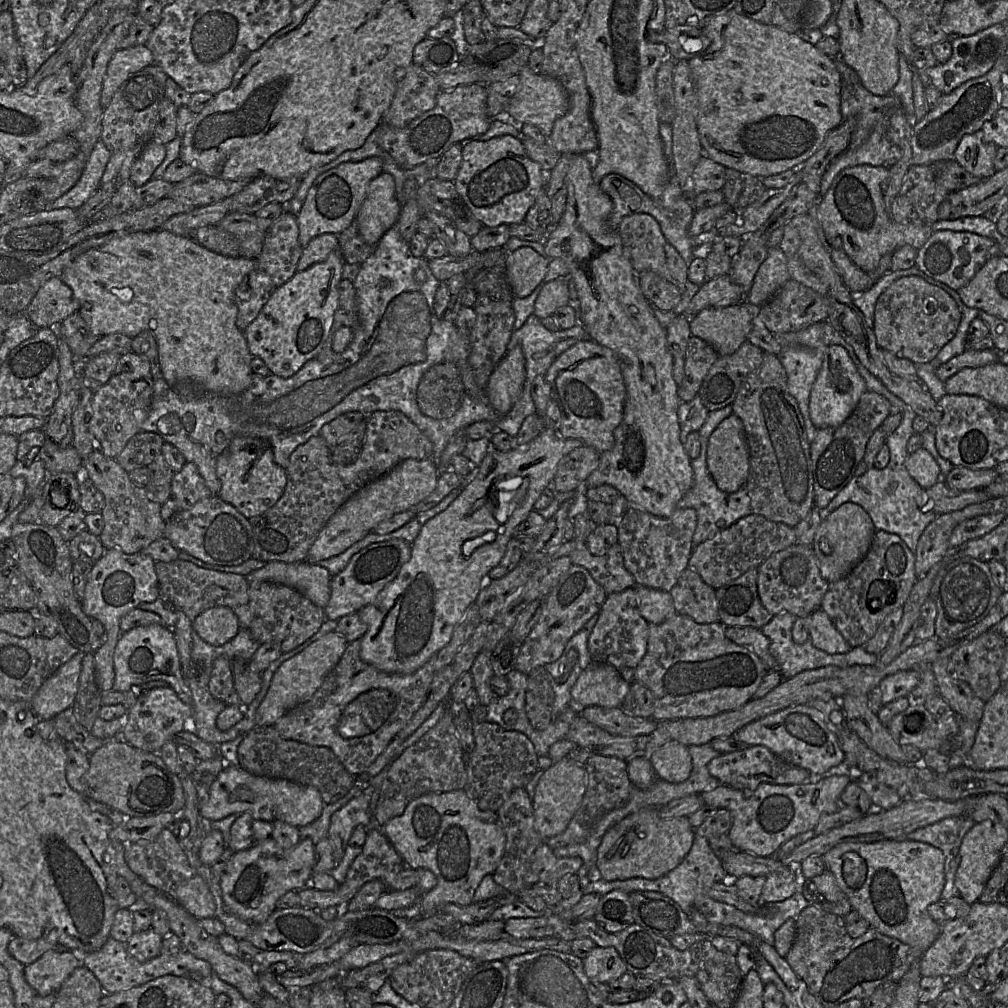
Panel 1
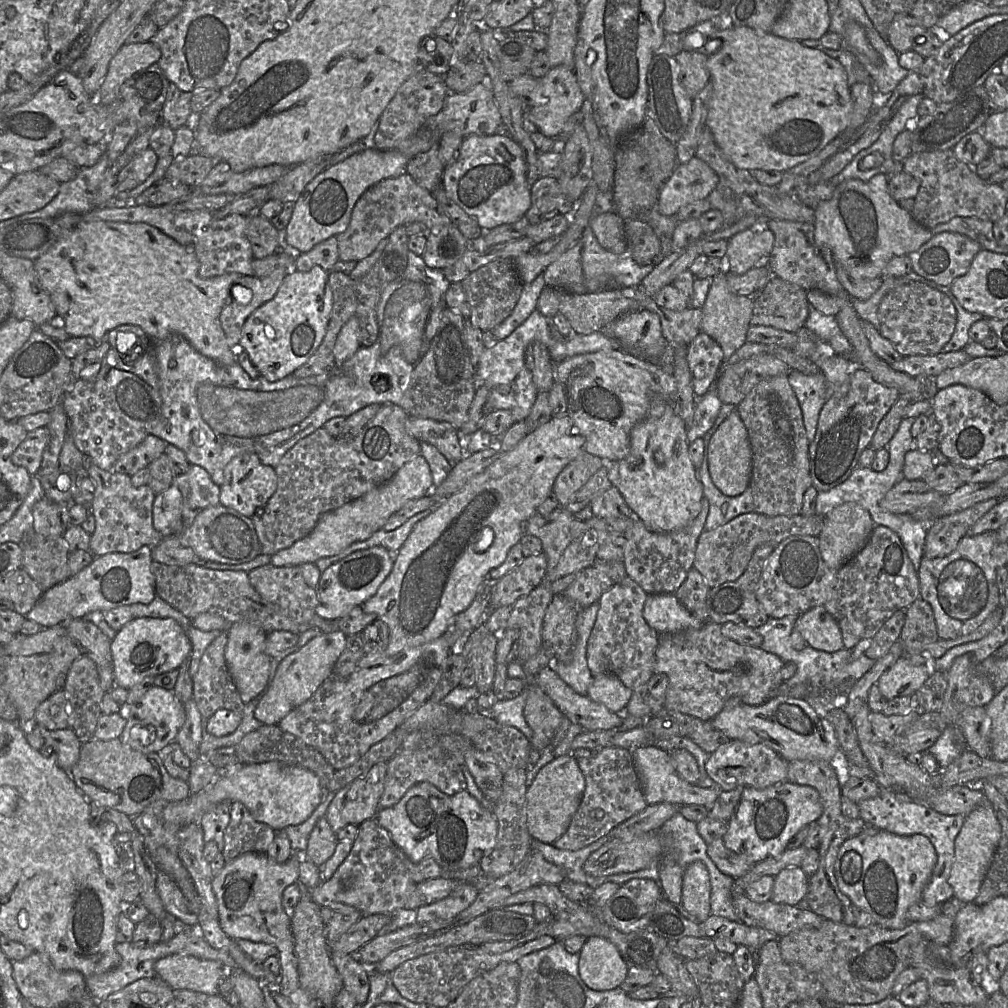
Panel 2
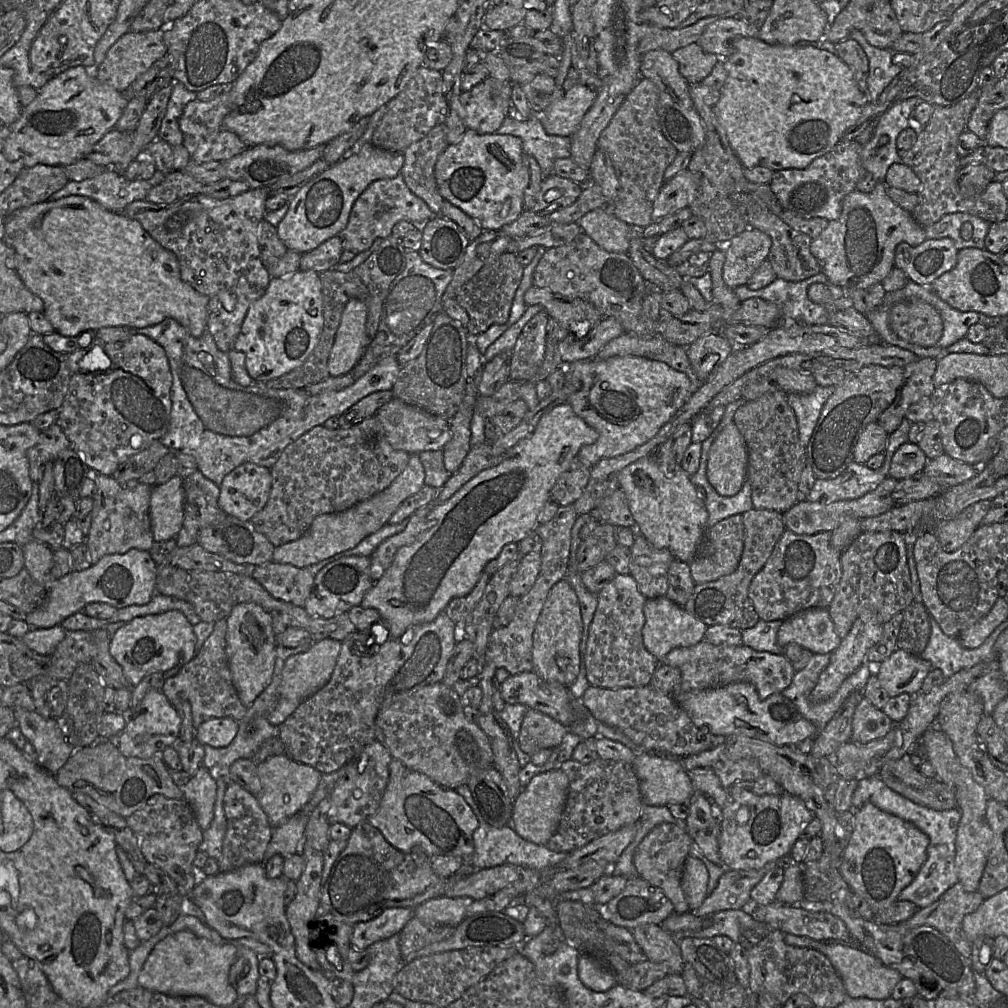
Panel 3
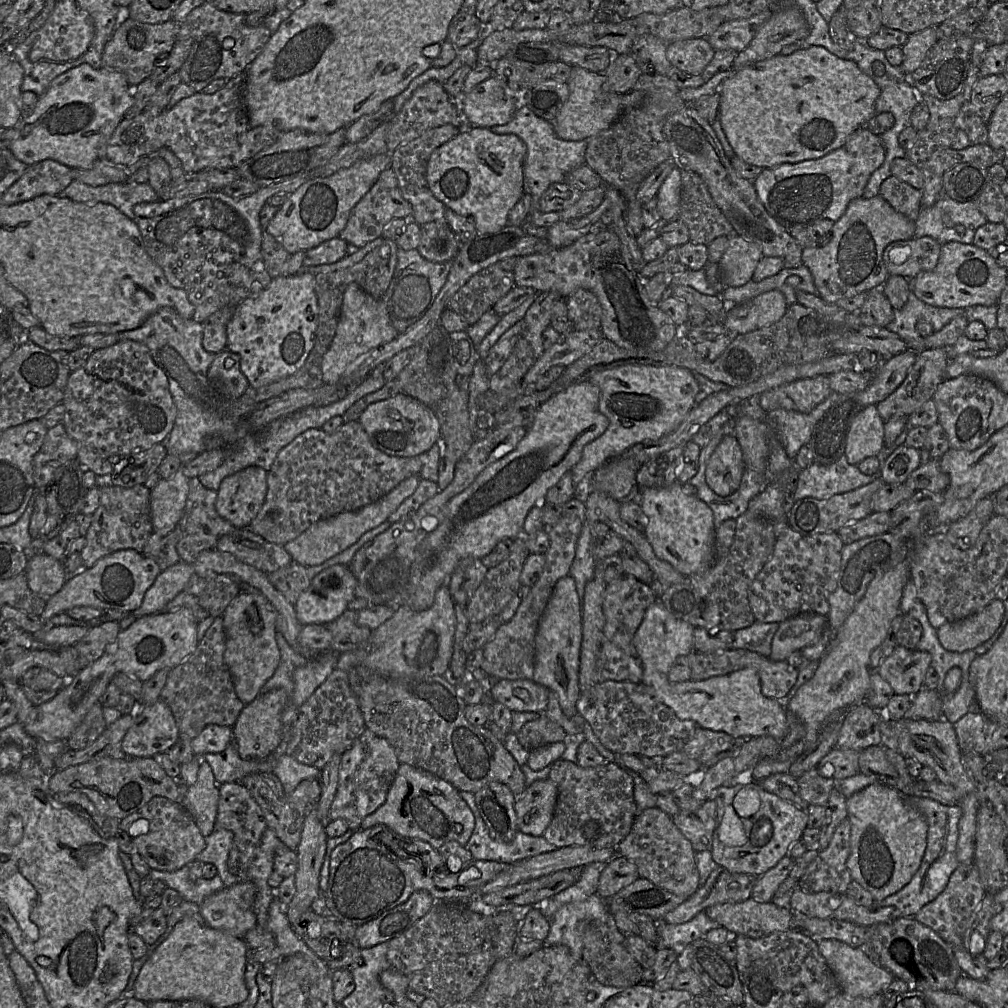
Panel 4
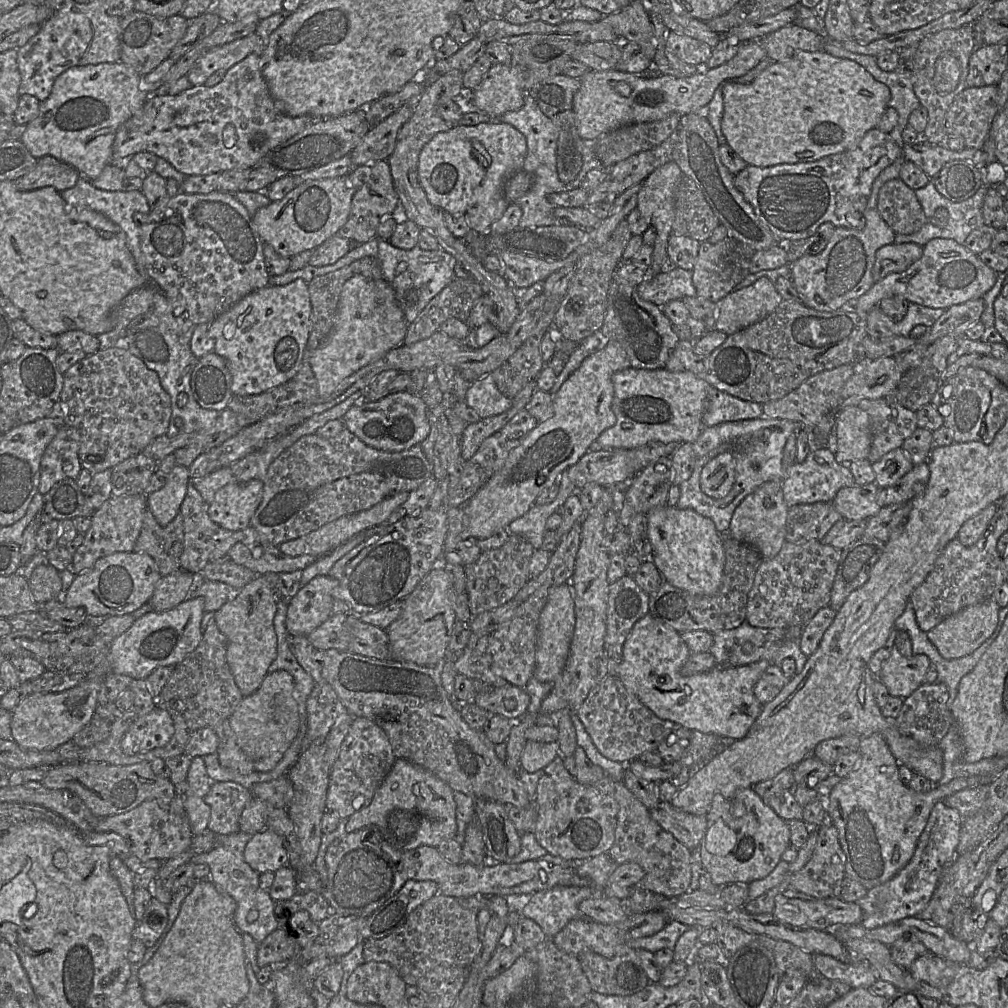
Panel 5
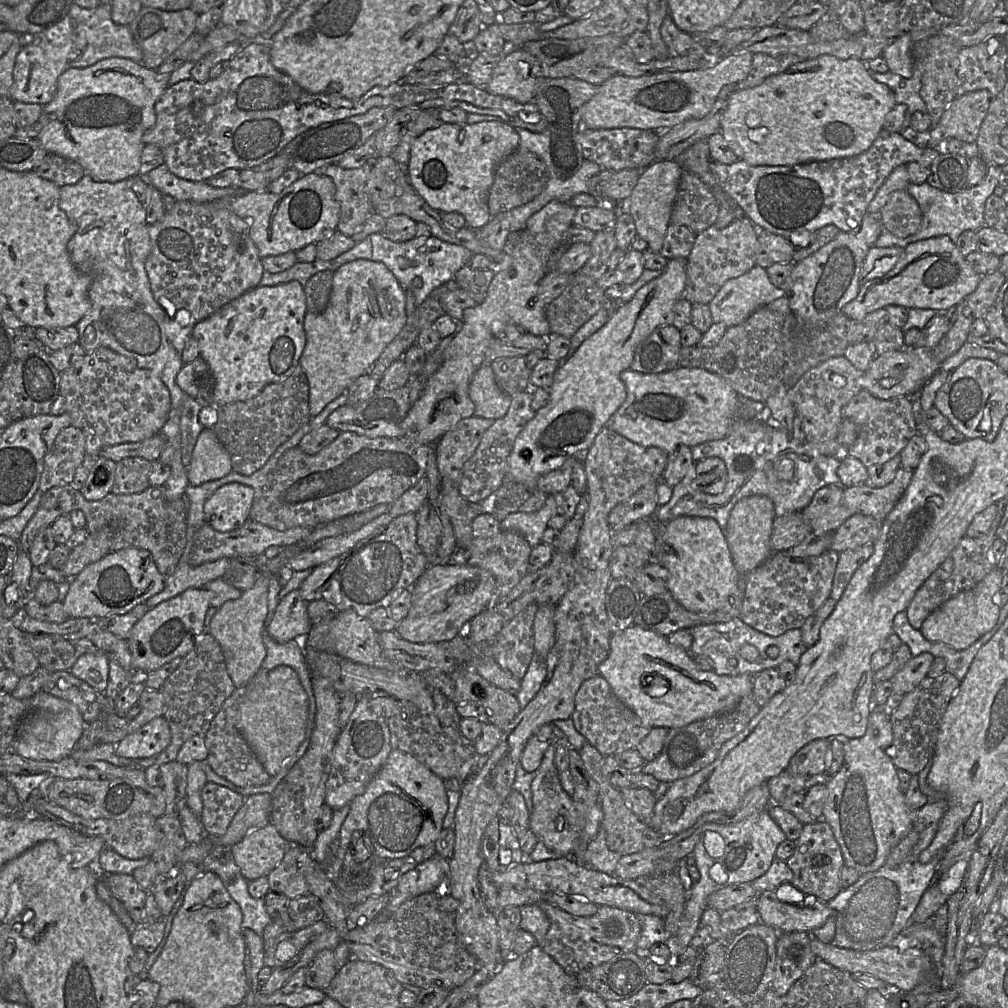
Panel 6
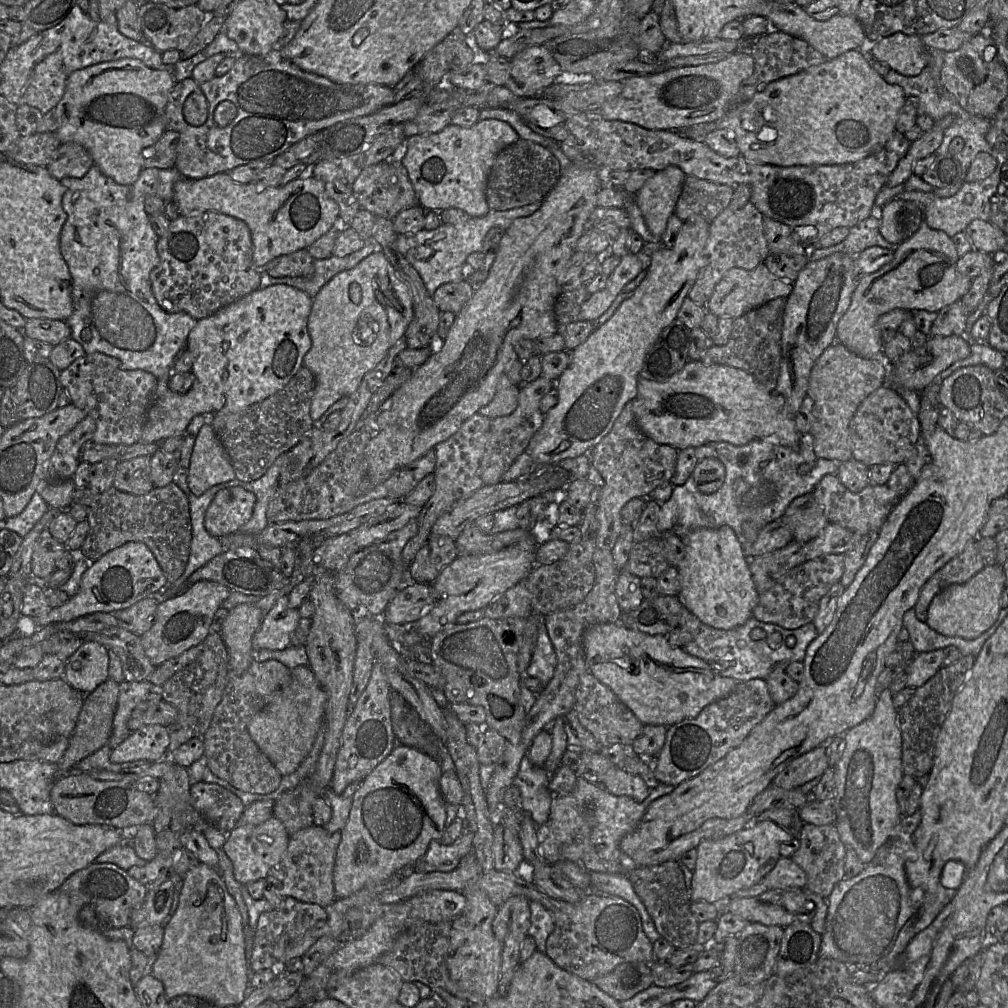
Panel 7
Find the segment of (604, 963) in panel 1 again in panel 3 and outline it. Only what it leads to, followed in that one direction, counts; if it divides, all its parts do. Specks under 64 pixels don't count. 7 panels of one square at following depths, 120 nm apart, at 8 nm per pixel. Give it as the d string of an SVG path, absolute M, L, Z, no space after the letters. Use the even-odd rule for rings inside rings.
M581 954L578 963L581 982L595 992L606 992L618 984L615 973L604 963L587 954Z

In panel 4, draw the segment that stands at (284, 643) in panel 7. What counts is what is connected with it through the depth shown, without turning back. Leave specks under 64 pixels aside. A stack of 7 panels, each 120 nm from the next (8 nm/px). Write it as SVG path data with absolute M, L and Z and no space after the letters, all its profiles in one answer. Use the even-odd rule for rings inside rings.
M333 565L316 575L294 605L303 625L336 620L355 599L356 578L347 565Z

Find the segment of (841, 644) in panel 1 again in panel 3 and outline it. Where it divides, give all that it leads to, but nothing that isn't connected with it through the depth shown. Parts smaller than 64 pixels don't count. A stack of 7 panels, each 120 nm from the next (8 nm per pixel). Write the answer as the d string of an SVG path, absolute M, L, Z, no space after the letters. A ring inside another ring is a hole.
M825 608L798 612L782 621L777 631L777 643L782 648L796 643L814 654L832 653L841 640Z

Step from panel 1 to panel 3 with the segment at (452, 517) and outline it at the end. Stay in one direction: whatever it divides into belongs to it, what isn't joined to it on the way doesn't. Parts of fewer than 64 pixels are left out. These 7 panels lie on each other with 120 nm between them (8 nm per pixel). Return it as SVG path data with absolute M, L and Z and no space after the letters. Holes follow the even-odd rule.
M568 402L552 408L540 418L532 434L508 450L499 464L482 470L448 500L433 505L426 517L426 529L413 543L397 550L390 566L364 594L359 606L376 609L392 638L401 638L407 629L432 622L452 599L473 590L486 564L495 559L506 544L519 543L534 531L555 483L569 469L580 449L598 438L598 432L576 415Z

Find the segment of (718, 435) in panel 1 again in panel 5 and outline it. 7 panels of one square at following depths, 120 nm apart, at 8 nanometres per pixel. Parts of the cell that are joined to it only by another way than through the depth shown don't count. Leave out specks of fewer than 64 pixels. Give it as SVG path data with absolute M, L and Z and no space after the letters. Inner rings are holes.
M725 451L711 459L702 469L700 475L700 488L706 495L720 499L731 490L735 481L735 459L731 451Z

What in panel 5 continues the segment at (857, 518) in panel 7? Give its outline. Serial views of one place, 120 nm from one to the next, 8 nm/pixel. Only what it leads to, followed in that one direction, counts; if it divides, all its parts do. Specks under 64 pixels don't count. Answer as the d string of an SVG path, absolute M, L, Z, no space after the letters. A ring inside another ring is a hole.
M927 462L915 465L894 485L880 489L877 497L878 505L882 508L910 502L925 491L929 477L930 470Z

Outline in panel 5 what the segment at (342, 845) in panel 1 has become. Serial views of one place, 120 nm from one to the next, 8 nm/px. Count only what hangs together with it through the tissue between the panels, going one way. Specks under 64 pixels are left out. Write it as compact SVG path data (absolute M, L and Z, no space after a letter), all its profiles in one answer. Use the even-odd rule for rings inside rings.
M354 717L329 774L327 811L336 813L341 819L348 819L355 812L367 807L391 771L395 760L396 757L384 730L375 721Z

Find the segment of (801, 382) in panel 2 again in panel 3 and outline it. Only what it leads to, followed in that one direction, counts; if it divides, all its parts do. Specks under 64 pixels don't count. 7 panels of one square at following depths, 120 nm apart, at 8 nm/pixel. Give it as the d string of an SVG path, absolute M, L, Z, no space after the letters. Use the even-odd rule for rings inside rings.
M817 386L808 394L787 394L787 401L792 407L798 424L800 444L806 447L809 444L817 421L828 399L834 392L833 386Z

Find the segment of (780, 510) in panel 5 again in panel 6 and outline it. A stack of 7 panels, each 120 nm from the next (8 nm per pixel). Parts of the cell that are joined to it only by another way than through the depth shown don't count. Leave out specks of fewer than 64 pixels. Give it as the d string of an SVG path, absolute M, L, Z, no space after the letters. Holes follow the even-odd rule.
M762 495L743 498L731 510L725 537L733 563L740 574L749 575L772 555L770 539L775 518L776 514L772 500Z

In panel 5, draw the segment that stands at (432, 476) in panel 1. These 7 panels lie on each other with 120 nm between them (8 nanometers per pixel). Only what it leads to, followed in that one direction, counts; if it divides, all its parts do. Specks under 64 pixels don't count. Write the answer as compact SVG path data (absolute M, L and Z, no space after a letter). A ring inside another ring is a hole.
M399 492L388 498L383 499L381 502L372 506L367 510L357 512L355 514L349 514L342 516L332 522L326 523L322 527L314 530L301 537L285 541L281 543L278 548L279 550L288 556L301 556L301 555L312 555L317 558L325 556L331 553L334 549L344 544L356 534L374 526L380 525L388 520L391 513L402 505L409 497L410 492Z

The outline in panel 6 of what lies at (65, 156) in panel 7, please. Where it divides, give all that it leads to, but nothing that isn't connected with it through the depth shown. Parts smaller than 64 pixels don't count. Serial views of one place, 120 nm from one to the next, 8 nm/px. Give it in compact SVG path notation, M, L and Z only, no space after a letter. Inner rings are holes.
M47 153L34 171L57 186L76 184L84 176L84 169L76 162L53 153Z

